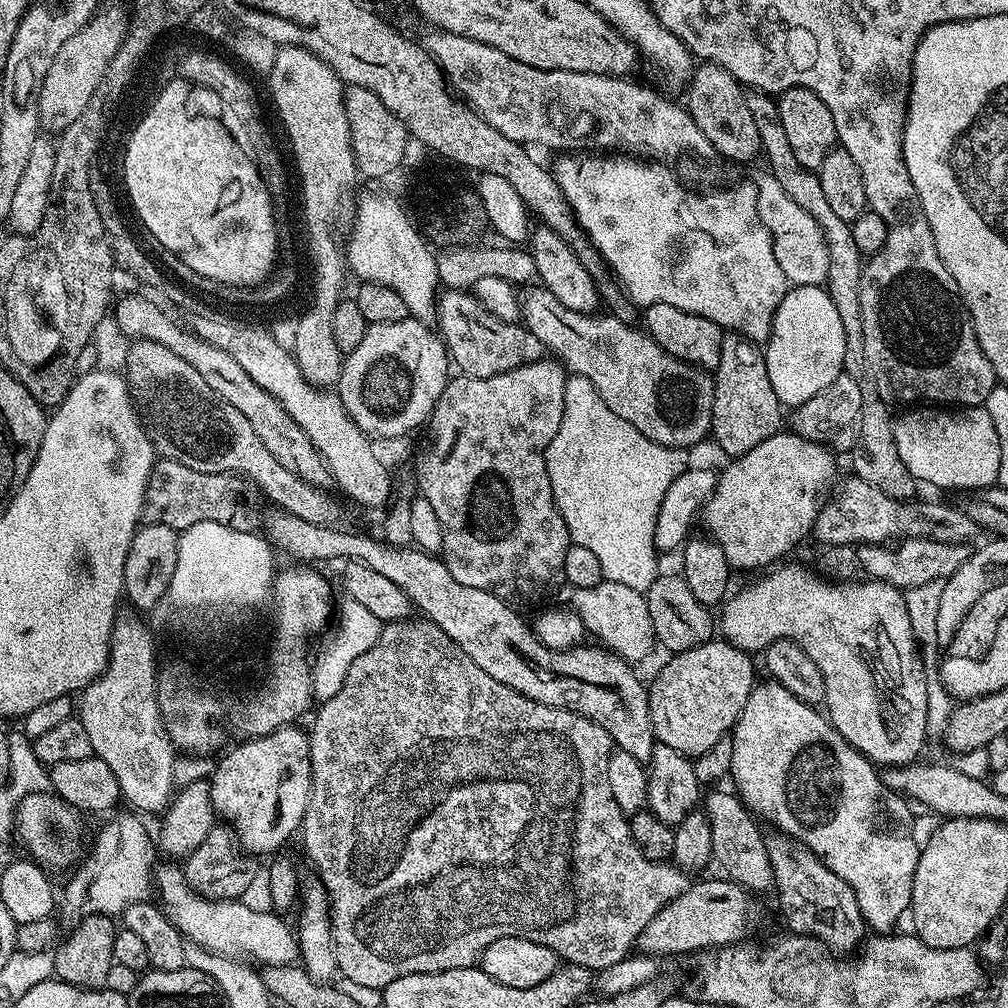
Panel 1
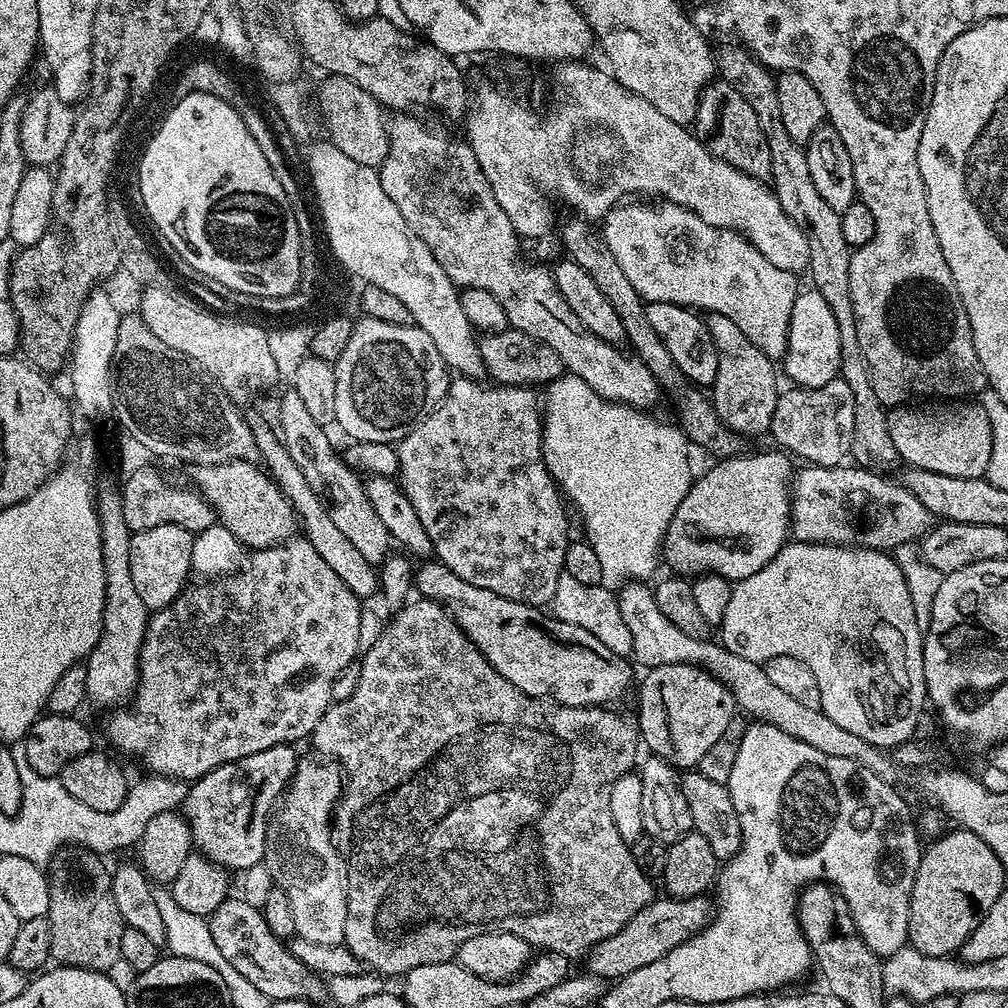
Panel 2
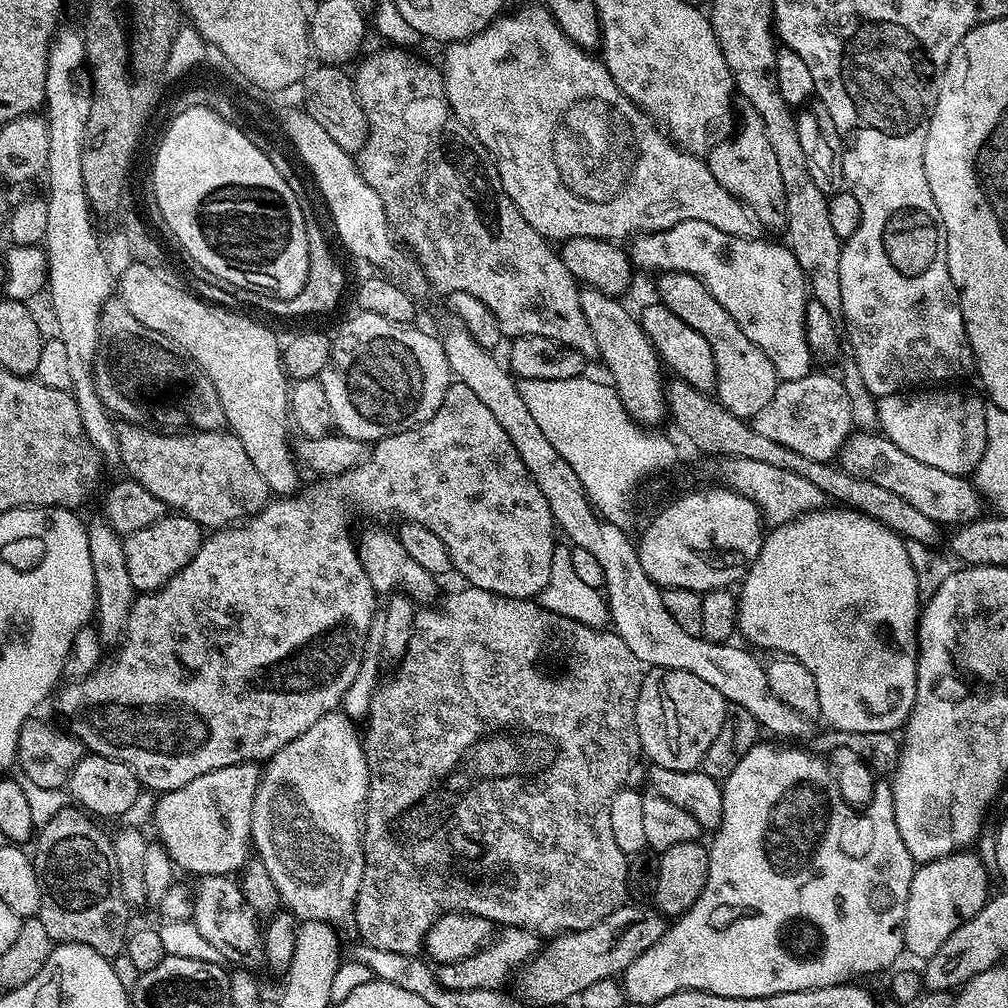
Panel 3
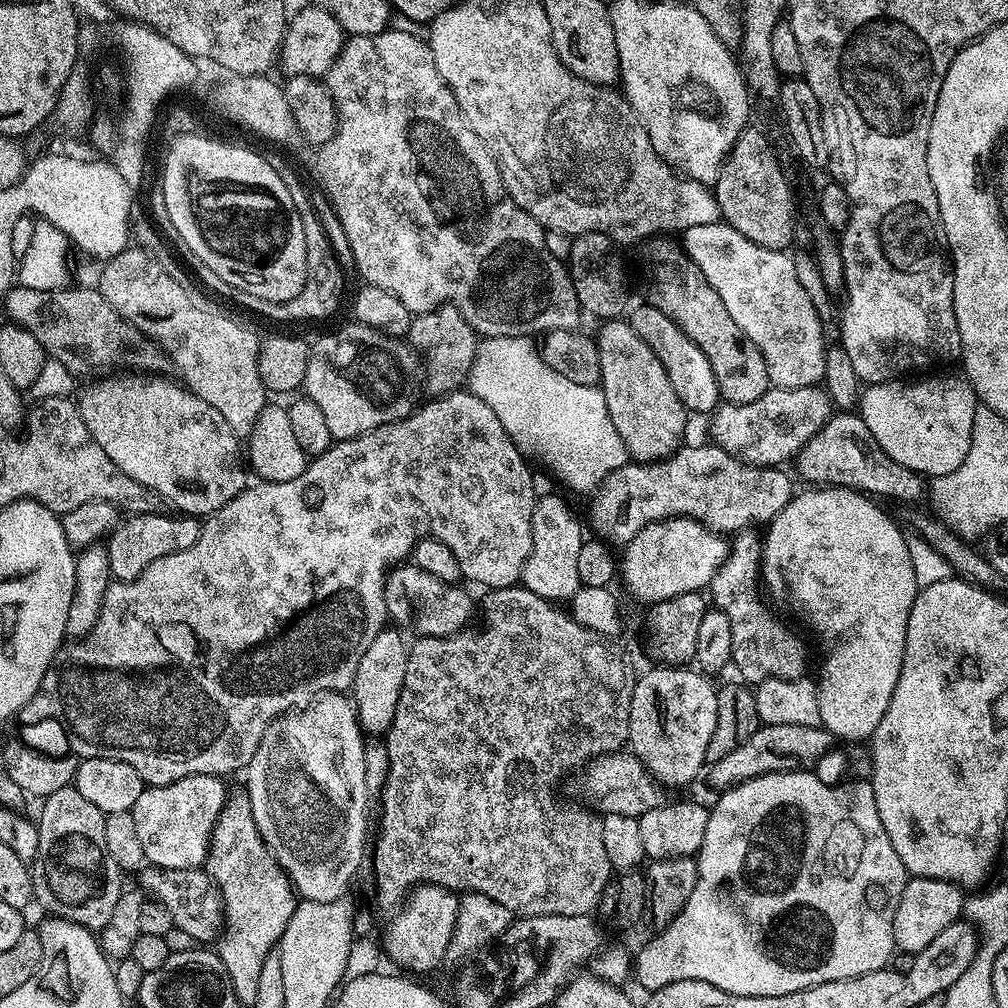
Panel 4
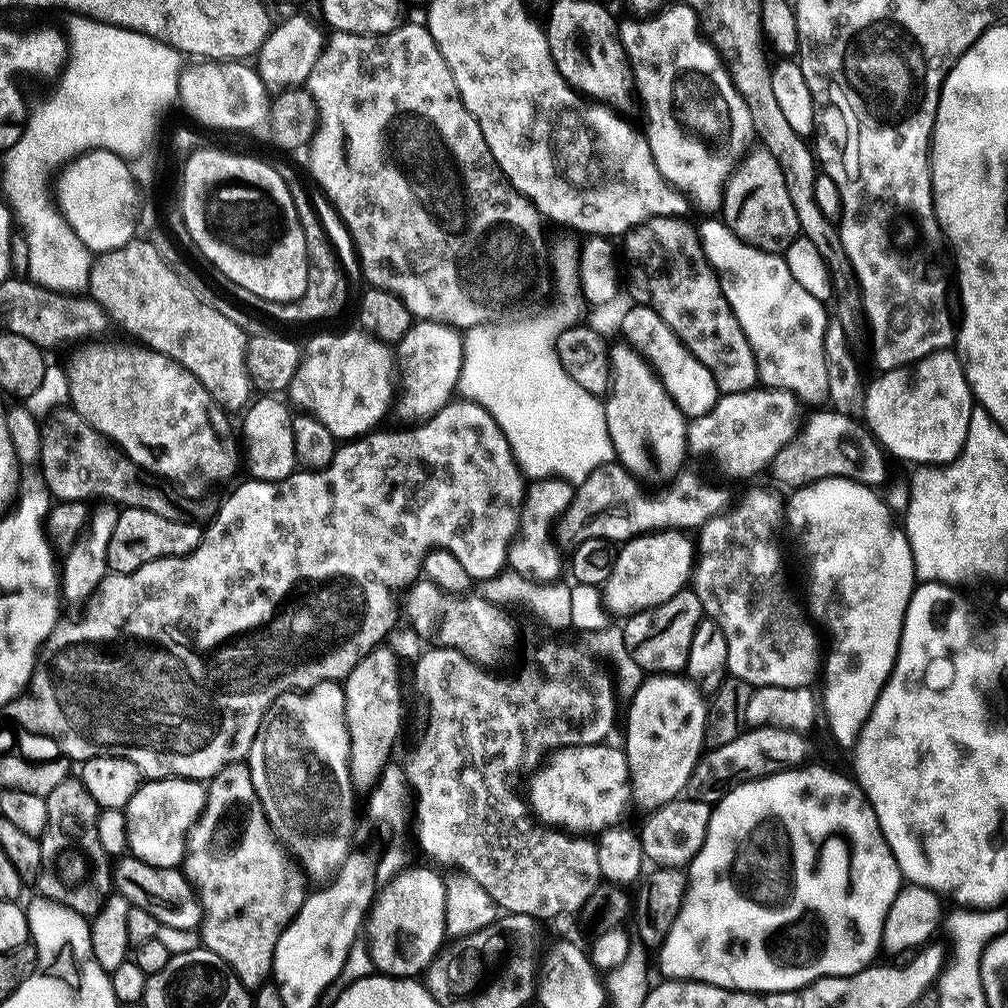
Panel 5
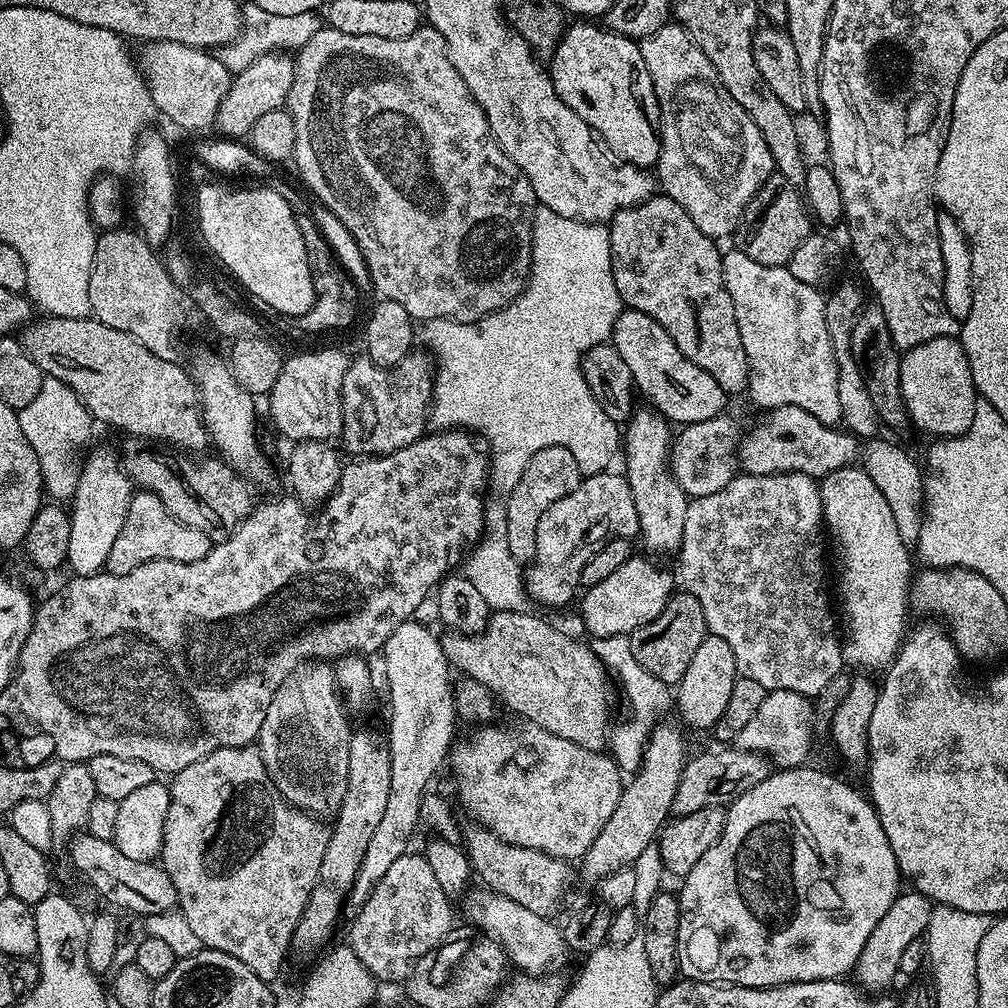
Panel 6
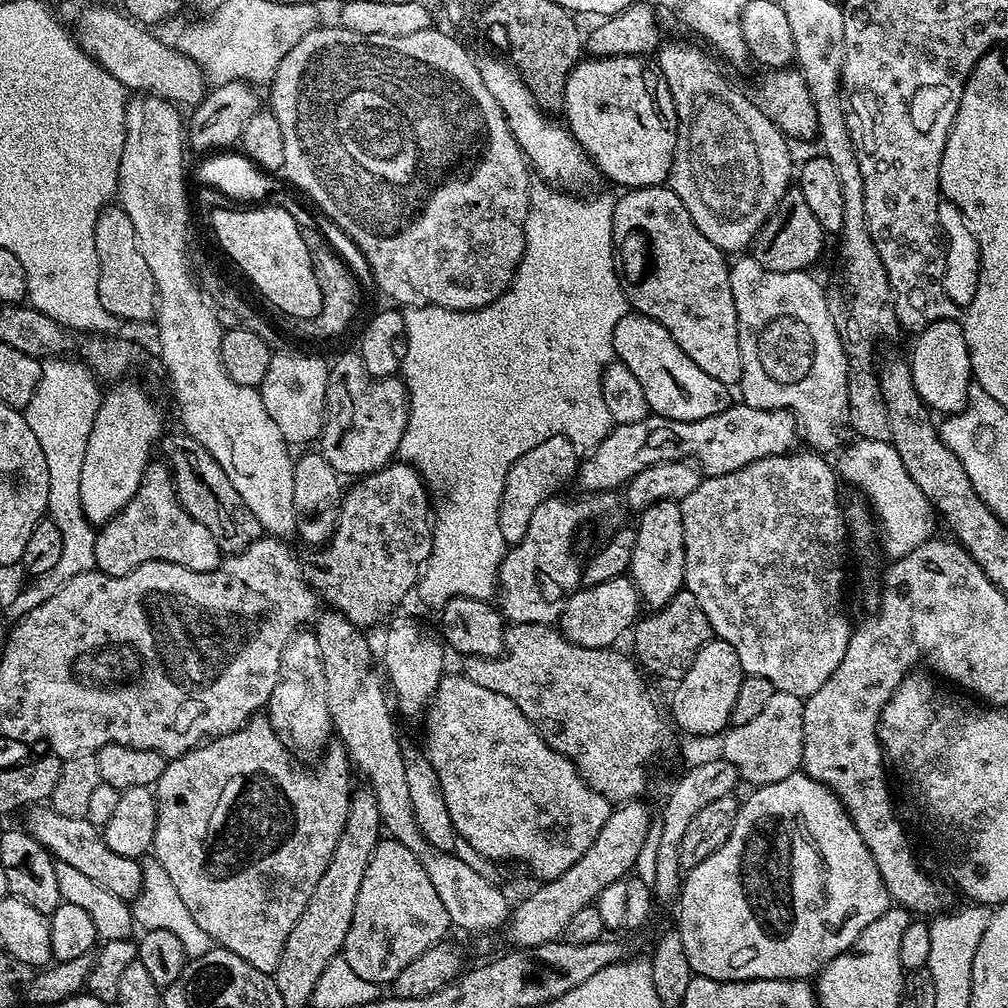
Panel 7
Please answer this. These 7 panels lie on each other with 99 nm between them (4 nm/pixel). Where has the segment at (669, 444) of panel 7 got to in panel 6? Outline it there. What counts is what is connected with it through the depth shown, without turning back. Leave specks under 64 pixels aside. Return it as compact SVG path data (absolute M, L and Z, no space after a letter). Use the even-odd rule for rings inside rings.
M784 404L767 413L768 420L743 433L738 449L738 464L747 475L765 476L779 472L801 472L813 478L823 478L831 472L847 469L858 460L857 437L847 430L818 422L814 414L798 406Z

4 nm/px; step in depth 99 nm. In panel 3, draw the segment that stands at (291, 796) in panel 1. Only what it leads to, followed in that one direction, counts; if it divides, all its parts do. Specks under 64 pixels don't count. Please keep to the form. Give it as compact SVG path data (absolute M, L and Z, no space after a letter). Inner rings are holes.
M256 762L226 766L210 774L202 774L178 790L165 792L155 801L151 823L156 824L156 832L160 835L157 836L159 843L164 845L177 869L196 872L197 877L232 876L243 869L253 851L251 816L255 810L255 796L259 790L261 773L261 765Z

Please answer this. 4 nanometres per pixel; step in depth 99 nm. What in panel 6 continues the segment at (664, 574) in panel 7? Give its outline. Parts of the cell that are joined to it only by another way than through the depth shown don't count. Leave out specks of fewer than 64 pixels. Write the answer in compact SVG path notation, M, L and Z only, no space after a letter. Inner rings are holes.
M633 411L626 427L622 432L622 456L628 467L626 479L640 523L639 535L644 536L644 544L652 552L679 553L682 534L686 526L686 510L690 499L678 486L672 477L670 467L670 435L668 436L669 421L659 412Z

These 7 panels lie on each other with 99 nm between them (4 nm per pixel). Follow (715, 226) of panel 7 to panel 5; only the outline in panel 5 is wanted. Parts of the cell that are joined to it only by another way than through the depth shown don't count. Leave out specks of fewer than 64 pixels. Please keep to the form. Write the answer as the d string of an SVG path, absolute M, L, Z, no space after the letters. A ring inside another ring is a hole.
M680 2L647 18L628 18L619 25L620 41L628 51L636 90L642 104L648 107L646 139L656 167L664 179L683 194L704 214L716 214L724 200L724 187L729 187L733 172L748 155L754 144L750 110L732 84L716 49L702 35L694 10L687 2Z

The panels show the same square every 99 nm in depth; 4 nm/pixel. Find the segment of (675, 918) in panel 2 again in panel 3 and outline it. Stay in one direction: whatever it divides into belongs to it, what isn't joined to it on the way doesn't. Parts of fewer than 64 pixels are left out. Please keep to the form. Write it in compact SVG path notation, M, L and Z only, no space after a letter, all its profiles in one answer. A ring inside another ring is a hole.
M636 902L640 904L625 903L623 906L616 908L610 914L606 914L606 918L602 918L598 922L594 922L594 926L590 926L586 930L578 930L577 932L566 932L559 936L553 936L543 945L542 951L519 973L520 976L520 996L521 1001L529 1000L532 1004L560 1004L563 1000L579 997L582 990L586 990L586 986L594 986L594 982L608 980L619 977L630 966L630 962L634 962L634 958L638 958L638 954L642 954L646 950L650 950L650 946L654 946L654 942L658 942L658 938L662 938L666 927L666 918L655 907L644 905L644 902Z

